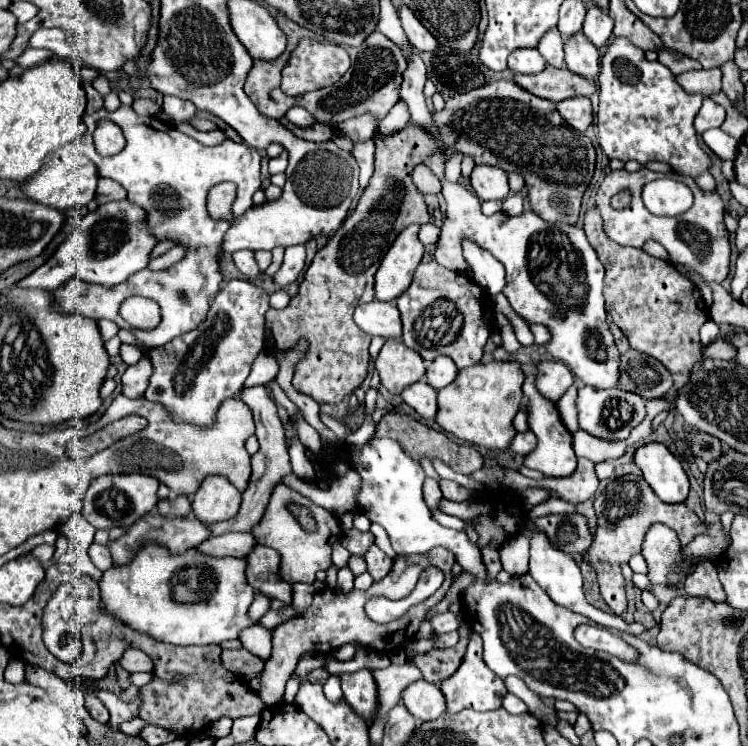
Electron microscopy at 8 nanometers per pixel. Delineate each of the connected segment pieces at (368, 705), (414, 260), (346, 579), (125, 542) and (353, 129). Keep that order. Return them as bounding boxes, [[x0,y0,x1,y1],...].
[[340,669,378,719],[374,225,424,301],[338,567,354,593],[108,513,210,565],[338,115,378,141]]

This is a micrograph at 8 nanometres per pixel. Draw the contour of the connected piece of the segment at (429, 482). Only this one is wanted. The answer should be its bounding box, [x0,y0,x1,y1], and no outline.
[424,477,442,509]

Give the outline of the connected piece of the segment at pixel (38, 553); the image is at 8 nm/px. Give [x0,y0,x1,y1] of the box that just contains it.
[30,545,54,567]

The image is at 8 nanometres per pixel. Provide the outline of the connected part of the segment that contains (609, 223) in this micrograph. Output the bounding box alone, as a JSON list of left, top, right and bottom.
[596,167,730,307]

